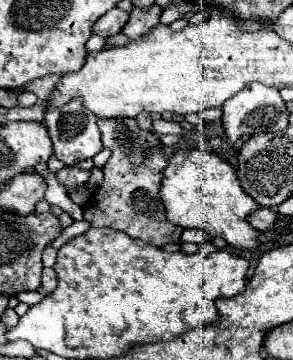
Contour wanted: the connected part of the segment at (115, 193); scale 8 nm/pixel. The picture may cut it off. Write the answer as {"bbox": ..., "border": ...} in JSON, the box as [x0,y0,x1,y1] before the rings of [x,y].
{"bbox":[85,119,183,247],"border":[[[99,119],[97,125],[103,135],[103,145],[109,147],[111,157],[103,167],[107,183],[101,185],[94,203],[85,209],[85,219],[93,227],[113,227],[115,231],[123,231],[133,239],[141,239],[157,247],[165,243],[179,243],[183,229],[167,221],[165,207],[159,199],[163,169],[169,161],[167,149],[161,145],[159,137],[153,131],[141,129],[135,119]]]}

